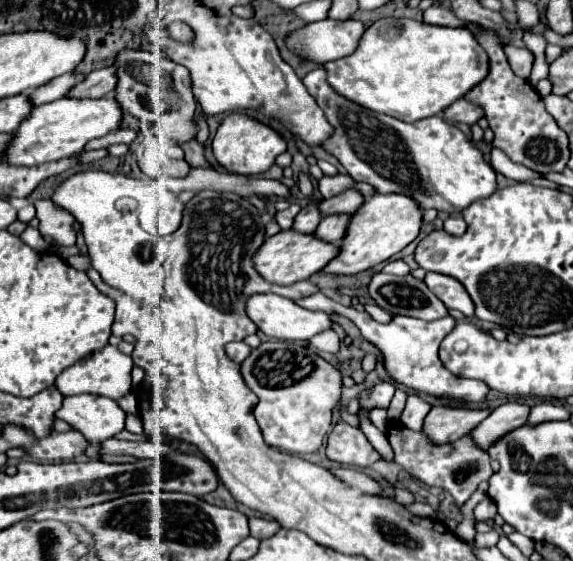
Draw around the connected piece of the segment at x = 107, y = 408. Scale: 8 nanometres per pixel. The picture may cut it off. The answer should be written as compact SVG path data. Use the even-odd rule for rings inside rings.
M71 395L63 399L63 407L57 411L57 419L67 421L73 429L81 431L89 446L88 457L99 455L100 444L125 429L123 409L103 395Z

